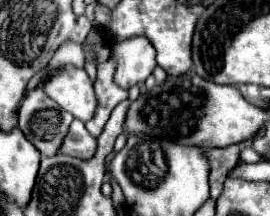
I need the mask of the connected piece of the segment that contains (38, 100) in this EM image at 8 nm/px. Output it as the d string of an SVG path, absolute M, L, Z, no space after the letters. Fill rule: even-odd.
M36 87L22 101L18 127L42 155L56 155L72 119L54 101L46 101L46 93Z

